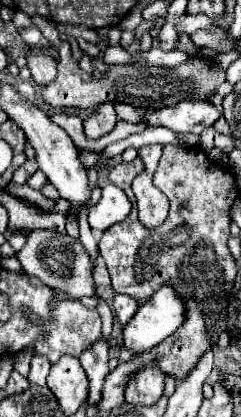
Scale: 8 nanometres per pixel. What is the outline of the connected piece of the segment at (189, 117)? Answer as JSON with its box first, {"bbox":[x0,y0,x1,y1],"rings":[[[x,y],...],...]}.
{"bbox":[142,101,220,135],"rings":[[[180,101],[174,107],[164,107],[148,113],[142,123],[146,123],[146,127],[166,127],[176,133],[200,135],[206,127],[212,127],[218,117],[220,111],[212,103]]]}

